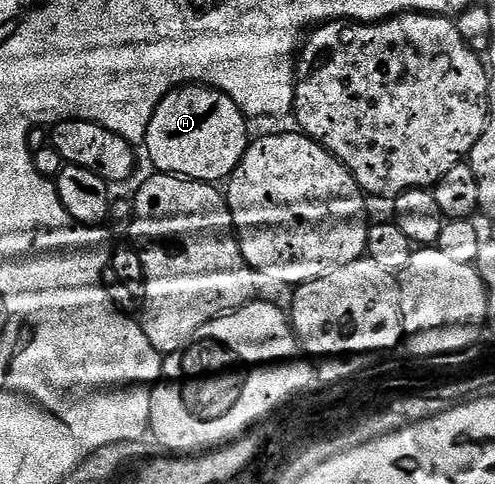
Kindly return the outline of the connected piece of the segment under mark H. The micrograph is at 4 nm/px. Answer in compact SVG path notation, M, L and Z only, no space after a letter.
M175 88L156 106L147 127L145 149L155 167L152 169L159 174L182 176L185 180L226 181L248 146L247 124L248 117L231 98L216 88Z

